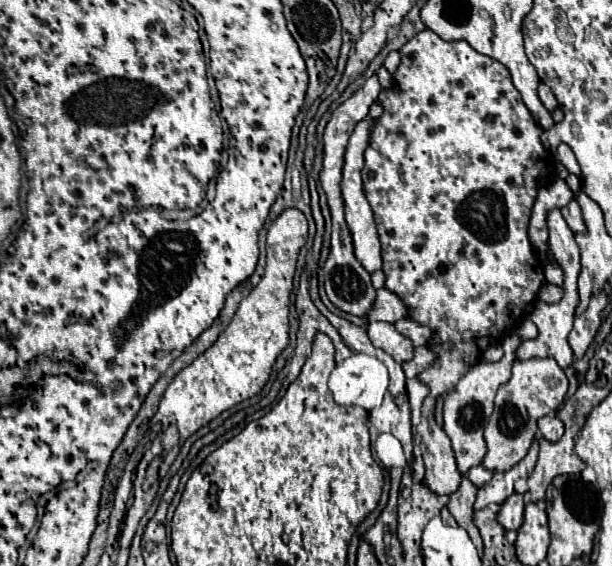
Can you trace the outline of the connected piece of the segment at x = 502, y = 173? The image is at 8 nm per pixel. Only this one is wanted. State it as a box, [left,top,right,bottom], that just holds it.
[362,28,554,496]

